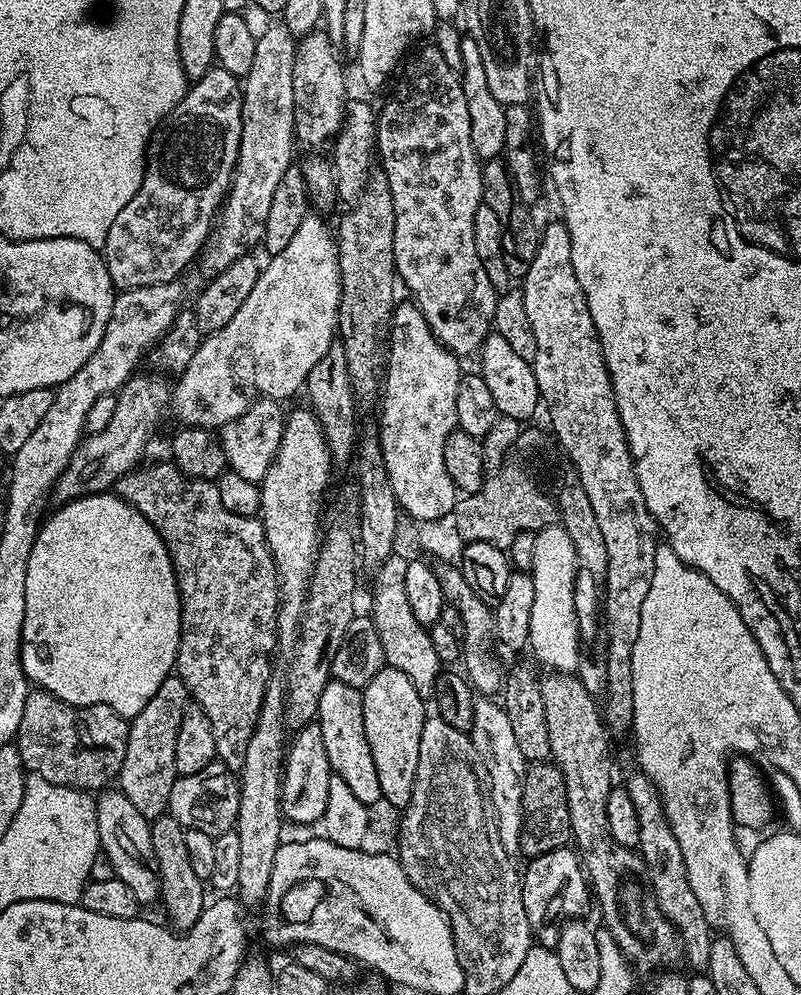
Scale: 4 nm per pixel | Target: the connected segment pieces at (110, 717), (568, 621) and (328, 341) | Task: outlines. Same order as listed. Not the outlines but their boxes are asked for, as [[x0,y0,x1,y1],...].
[[14,690,129,790],[528,523,580,673],[174,214,342,430]]

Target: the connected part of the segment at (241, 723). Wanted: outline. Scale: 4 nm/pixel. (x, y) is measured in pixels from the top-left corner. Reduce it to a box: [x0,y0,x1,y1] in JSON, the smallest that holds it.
[114,462,280,770]

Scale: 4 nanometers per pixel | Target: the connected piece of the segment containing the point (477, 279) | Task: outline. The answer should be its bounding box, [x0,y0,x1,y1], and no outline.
[376,46,498,358]

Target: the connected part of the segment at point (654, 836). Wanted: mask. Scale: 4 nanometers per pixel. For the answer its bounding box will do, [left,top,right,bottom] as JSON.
[622,770,714,970]

